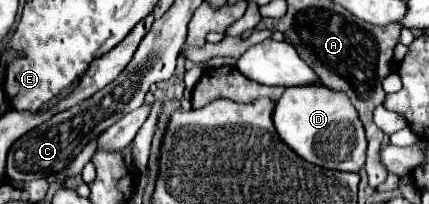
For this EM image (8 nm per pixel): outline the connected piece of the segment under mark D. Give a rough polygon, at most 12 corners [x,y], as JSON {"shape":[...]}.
{"shape":[[322,84],[286,88],[274,126],[304,160],[358,172],[364,126]]}

